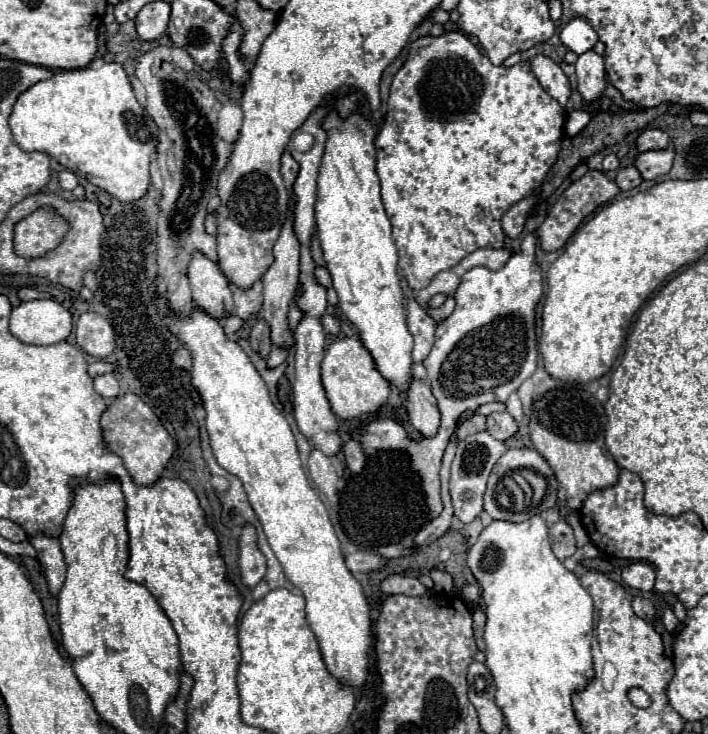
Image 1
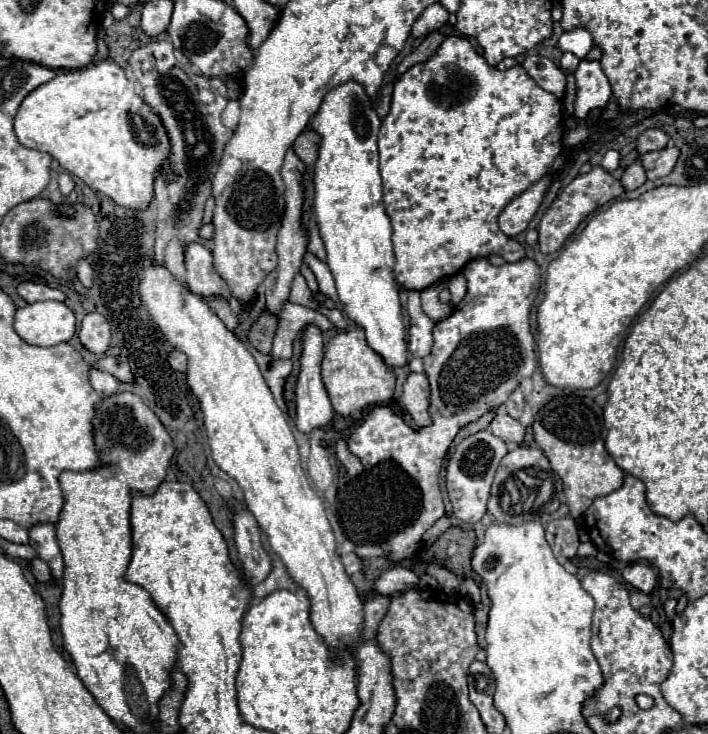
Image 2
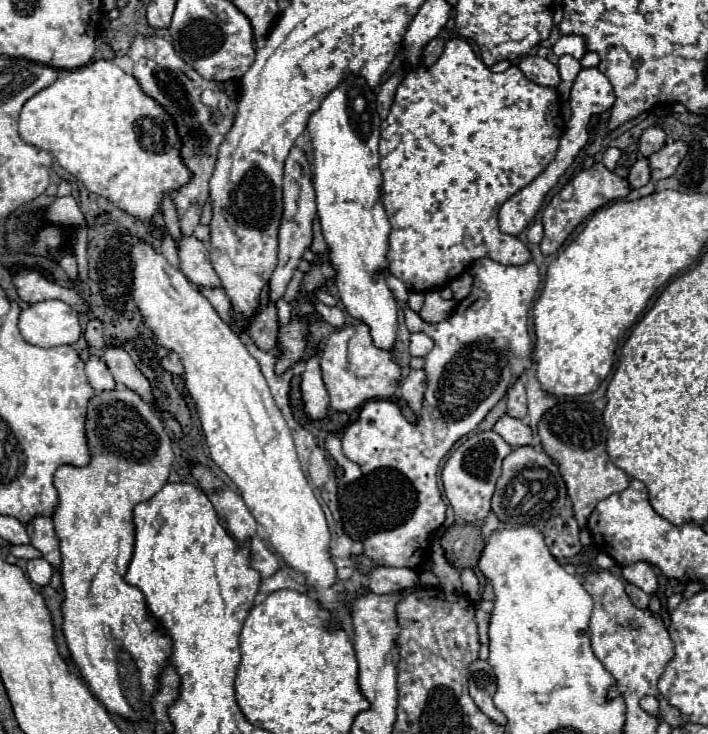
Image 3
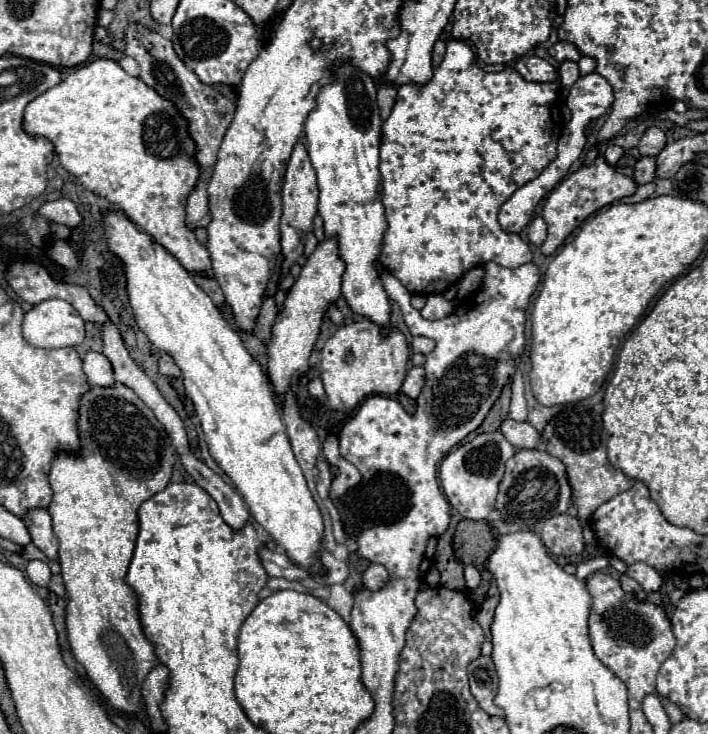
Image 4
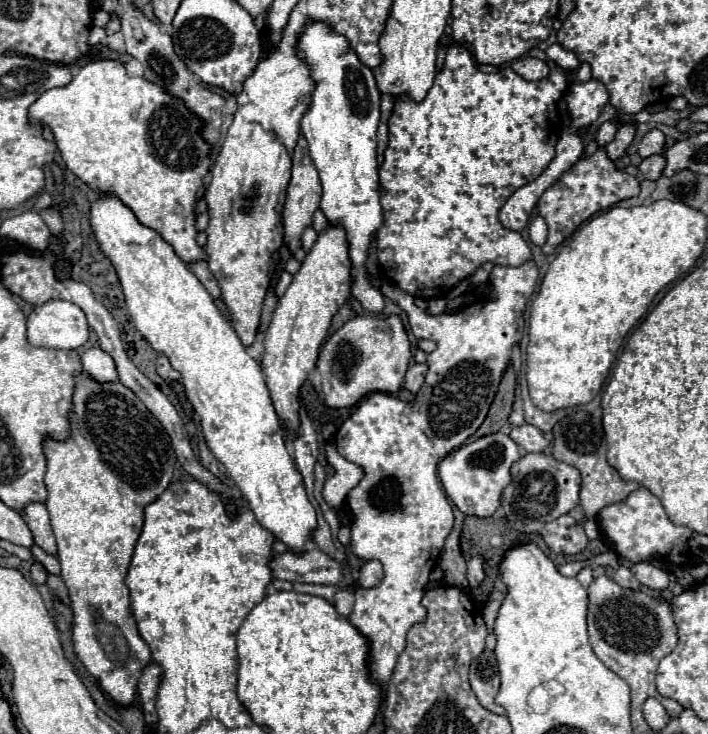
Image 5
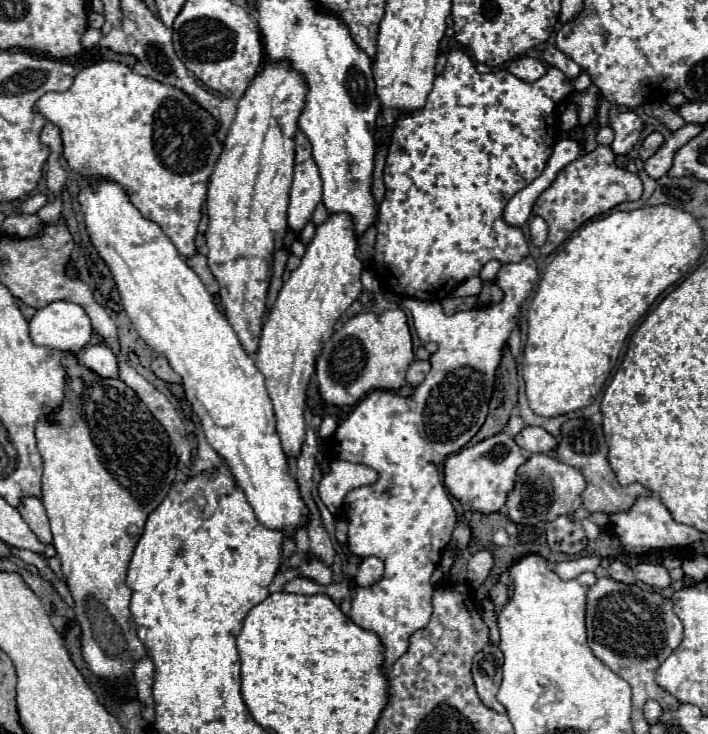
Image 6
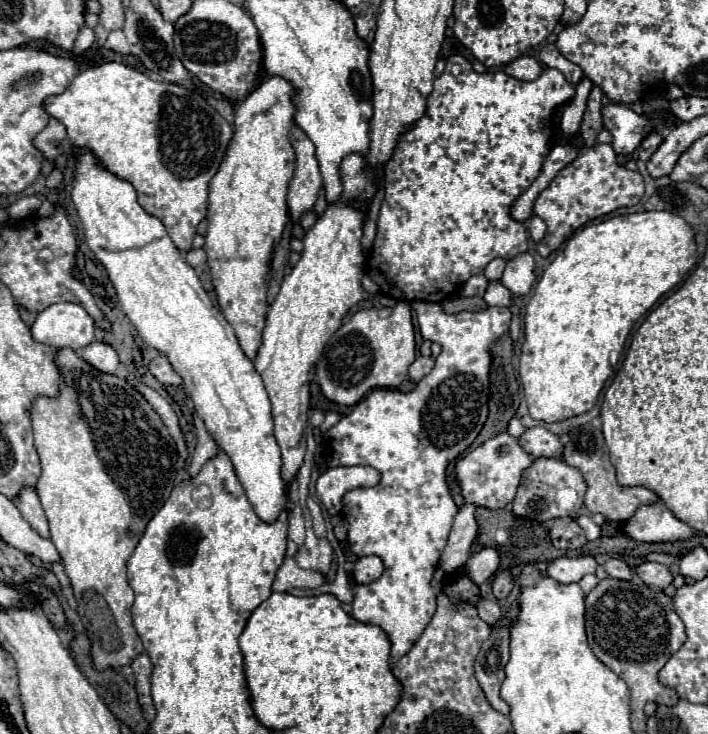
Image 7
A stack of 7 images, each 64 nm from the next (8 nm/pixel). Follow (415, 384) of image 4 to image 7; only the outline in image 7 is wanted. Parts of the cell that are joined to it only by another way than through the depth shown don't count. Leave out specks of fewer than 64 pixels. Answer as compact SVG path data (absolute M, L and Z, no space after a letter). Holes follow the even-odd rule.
M418 356L418 358L412 362L412 366L410 366L410 378L412 378L414 382L418 382L418 380L422 380L432 368L434 368L434 358L432 358L432 356L428 356L428 358Z

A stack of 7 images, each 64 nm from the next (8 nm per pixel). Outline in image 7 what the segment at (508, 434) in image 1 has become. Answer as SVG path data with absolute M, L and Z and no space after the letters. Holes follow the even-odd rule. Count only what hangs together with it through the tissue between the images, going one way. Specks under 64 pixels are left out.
M542 426L528 428L520 436L520 444L534 458L562 458L564 452L564 444L560 442L560 438Z

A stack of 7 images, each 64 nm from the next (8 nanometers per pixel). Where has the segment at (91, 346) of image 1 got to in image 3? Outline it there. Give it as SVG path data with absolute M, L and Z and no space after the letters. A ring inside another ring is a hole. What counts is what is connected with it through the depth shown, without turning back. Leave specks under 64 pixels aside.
M88 322L88 328L86 328L86 340L90 346L94 348L104 348L104 336L102 336L102 322Z

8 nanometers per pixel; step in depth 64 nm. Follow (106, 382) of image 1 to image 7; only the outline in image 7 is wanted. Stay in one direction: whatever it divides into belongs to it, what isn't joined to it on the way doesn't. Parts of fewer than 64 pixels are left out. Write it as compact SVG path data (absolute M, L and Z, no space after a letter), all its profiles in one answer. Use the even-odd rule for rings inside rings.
M92 342L88 346L84 346L80 352L78 352L88 364L96 366L100 372L110 372L114 374L118 370L118 364L120 364L120 358L118 358L118 352L106 344L106 342Z

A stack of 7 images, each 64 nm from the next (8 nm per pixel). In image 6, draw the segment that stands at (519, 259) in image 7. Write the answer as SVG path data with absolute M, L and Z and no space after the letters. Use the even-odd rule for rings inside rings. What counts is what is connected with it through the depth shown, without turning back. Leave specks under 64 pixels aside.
M526 256L522 262L504 264L500 268L496 276L496 284L502 286L504 290L504 300L500 304L476 308L468 312L456 312L448 316L442 312L442 306L438 302L402 298L402 306L410 308L412 312L414 328L420 340L438 344L438 352L430 356L432 370L422 380L422 384L416 386L414 394L408 398L402 398L390 390L370 392L366 398L358 402L354 412L338 424L334 432L334 452L338 460L370 466L380 476L376 484L362 486L348 492L344 498L344 510L350 522L350 528L348 528L350 552L356 556L378 556L386 566L380 582L368 588L356 588L356 594L352 600L352 612L350 612L350 618L358 626L372 630L380 636L386 648L386 654L384 654L386 668L390 668L390 664L394 664L394 660L398 660L408 650L410 636L422 630L432 616L434 588L430 584L430 576L434 568L438 566L446 544L450 542L450 534L456 522L456 512L450 498L446 496L440 470L446 458L450 454L460 452L482 428L488 414L488 402L492 396L498 356L502 356L502 344L508 342L512 328L518 326L520 304L532 292L536 280L538 280L536 262L532 256Z

